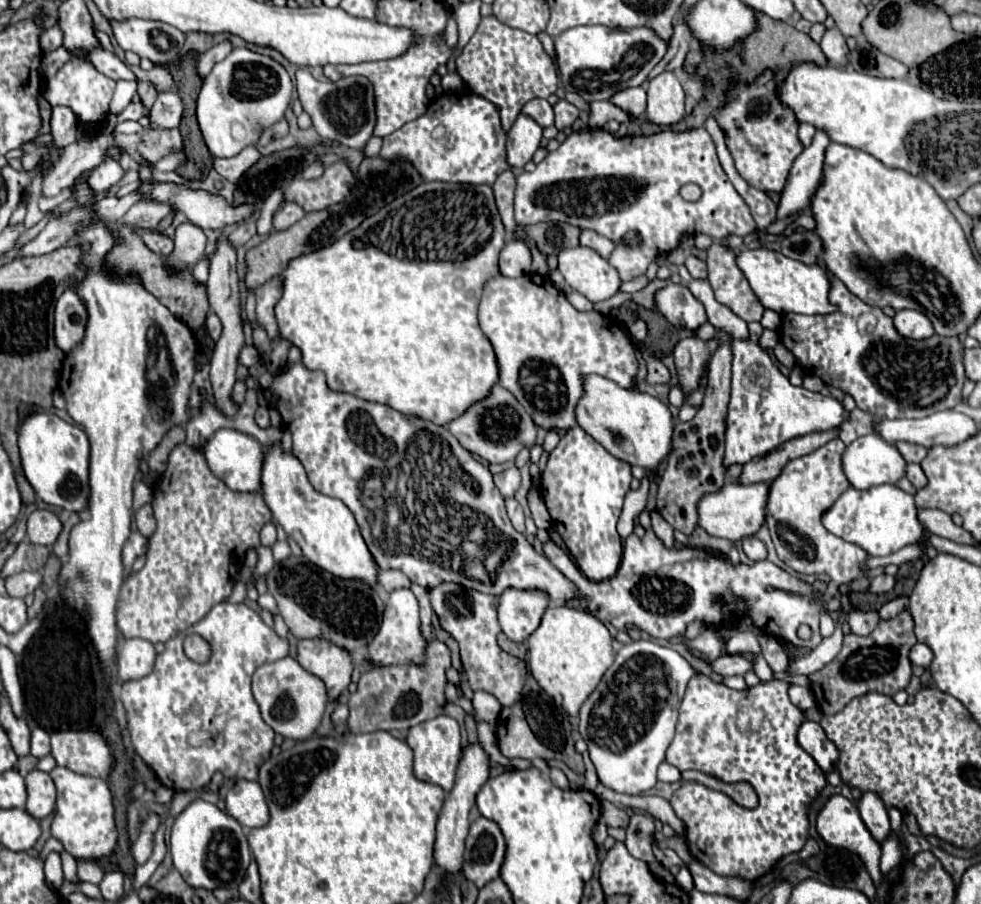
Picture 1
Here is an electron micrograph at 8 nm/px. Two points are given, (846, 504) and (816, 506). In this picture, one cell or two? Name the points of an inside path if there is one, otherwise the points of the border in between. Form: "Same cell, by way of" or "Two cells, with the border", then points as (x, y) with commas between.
Two cells, with the border (850, 486), (844, 493), (841, 493), (841, 496), (835, 501), (833, 508), (824, 514), (822, 518), (823, 525), (833, 535), (858, 545), (869, 554)

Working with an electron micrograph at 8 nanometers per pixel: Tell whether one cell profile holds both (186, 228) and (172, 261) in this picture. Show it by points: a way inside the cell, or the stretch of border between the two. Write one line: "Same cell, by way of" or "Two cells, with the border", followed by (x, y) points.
Same cell, by way of (182, 245)

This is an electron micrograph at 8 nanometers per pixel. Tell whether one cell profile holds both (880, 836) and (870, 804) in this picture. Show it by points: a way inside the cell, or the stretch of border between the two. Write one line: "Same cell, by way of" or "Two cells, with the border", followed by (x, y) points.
Same cell, by way of (885, 827), (877, 812)

